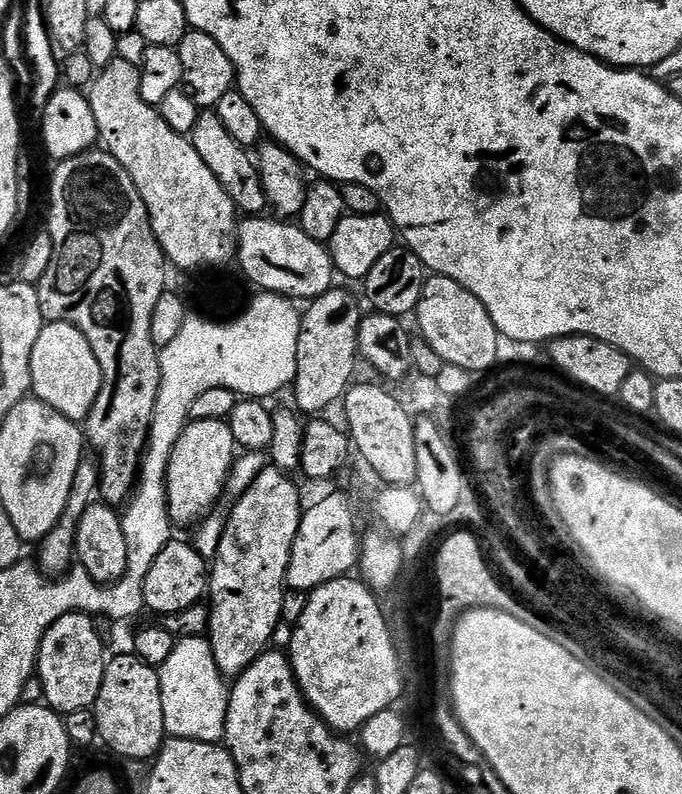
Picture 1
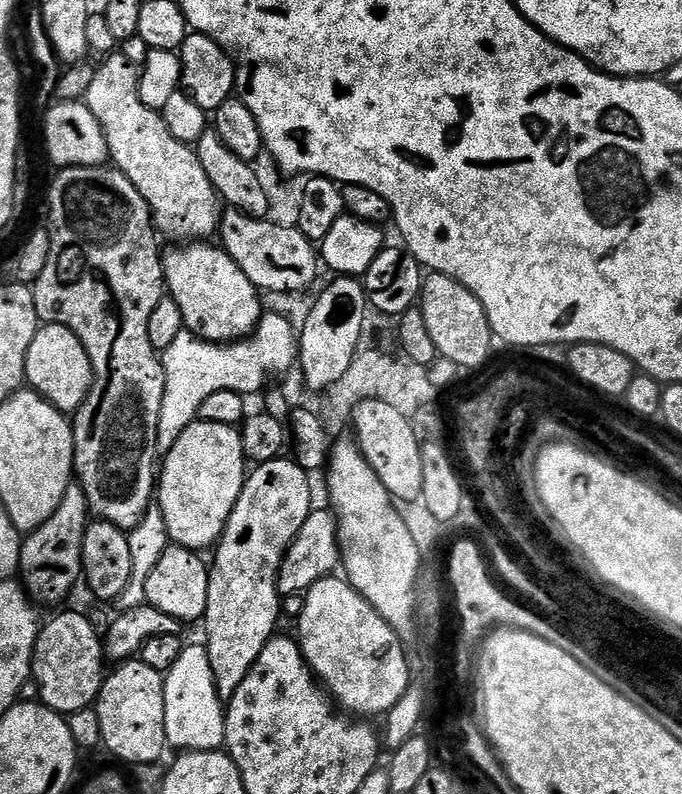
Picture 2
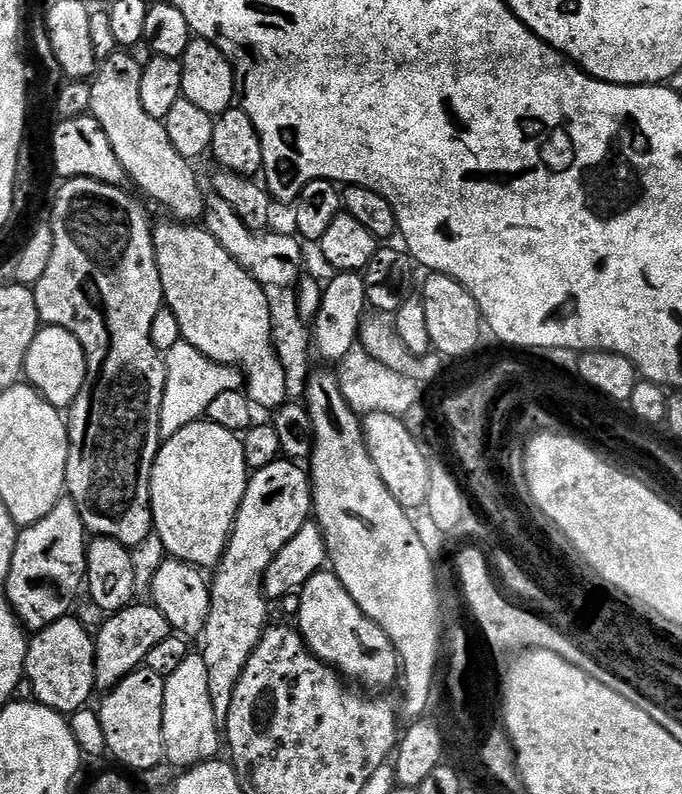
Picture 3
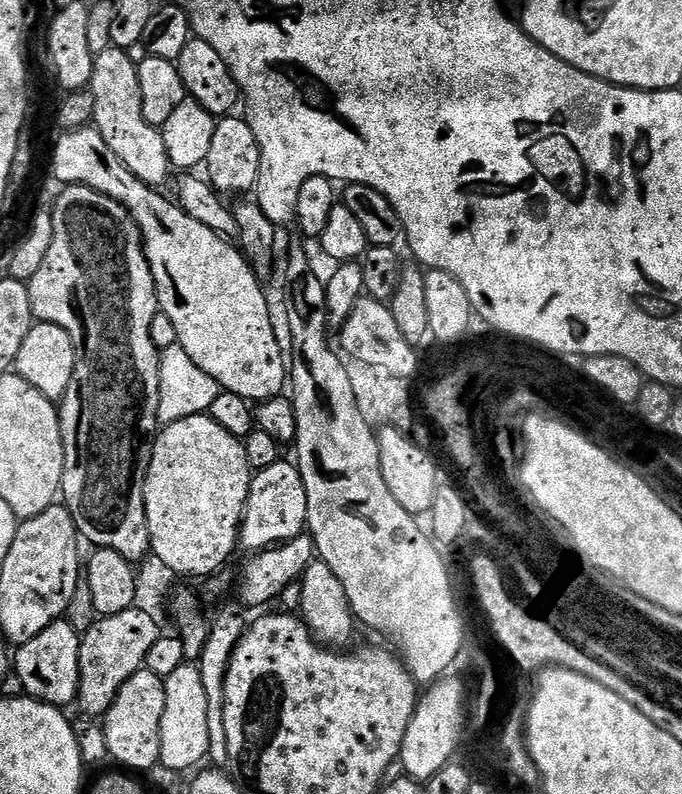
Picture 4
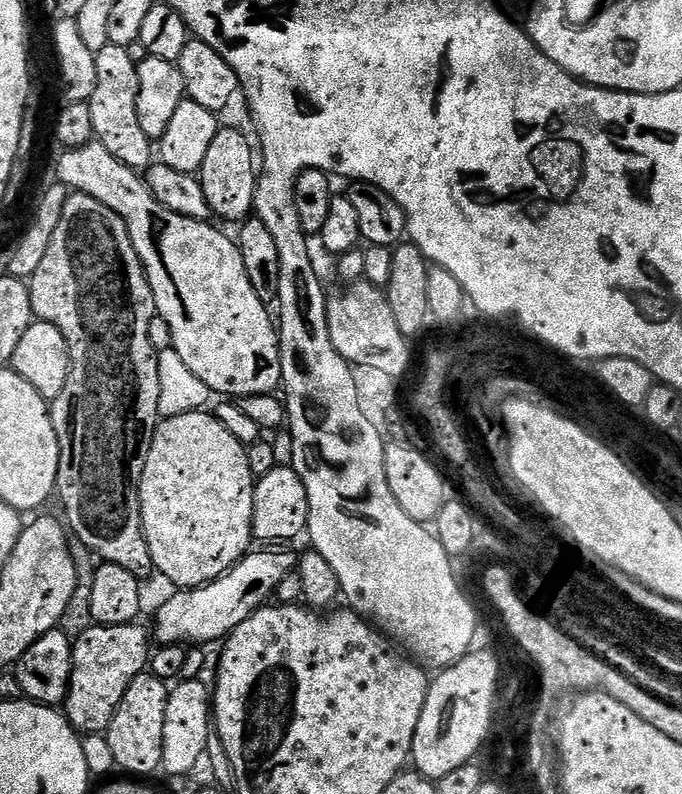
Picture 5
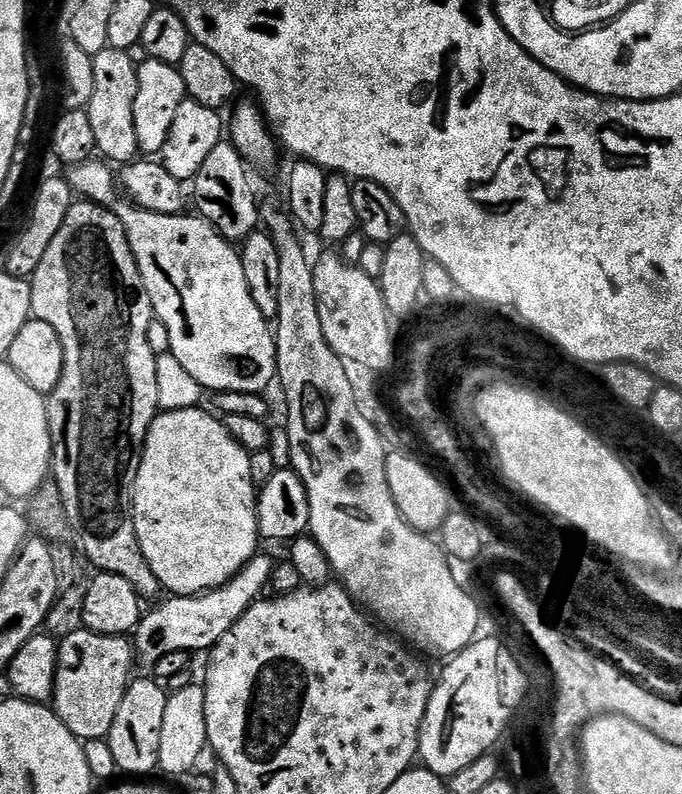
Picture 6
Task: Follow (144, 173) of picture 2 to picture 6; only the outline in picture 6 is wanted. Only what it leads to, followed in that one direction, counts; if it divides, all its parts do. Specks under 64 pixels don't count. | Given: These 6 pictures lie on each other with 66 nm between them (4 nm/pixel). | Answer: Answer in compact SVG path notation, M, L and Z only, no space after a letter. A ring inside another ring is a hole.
M106 47L97 56L92 57L92 65L94 94L86 111L89 114L91 129L94 130L96 152L105 161L117 164L116 166L133 163L140 152L138 134L134 134L134 98L138 95L137 64L130 62L128 51Z

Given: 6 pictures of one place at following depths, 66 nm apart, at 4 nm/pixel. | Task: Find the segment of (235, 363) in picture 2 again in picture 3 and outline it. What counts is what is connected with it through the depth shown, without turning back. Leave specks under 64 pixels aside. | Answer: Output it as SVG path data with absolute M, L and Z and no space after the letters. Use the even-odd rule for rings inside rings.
M183 338L163 357L166 370L166 386L162 394L160 411L160 435L167 438L178 434L182 426L193 424L207 413L210 402L227 392L238 392L244 388L244 377L235 368L219 364L202 355Z

